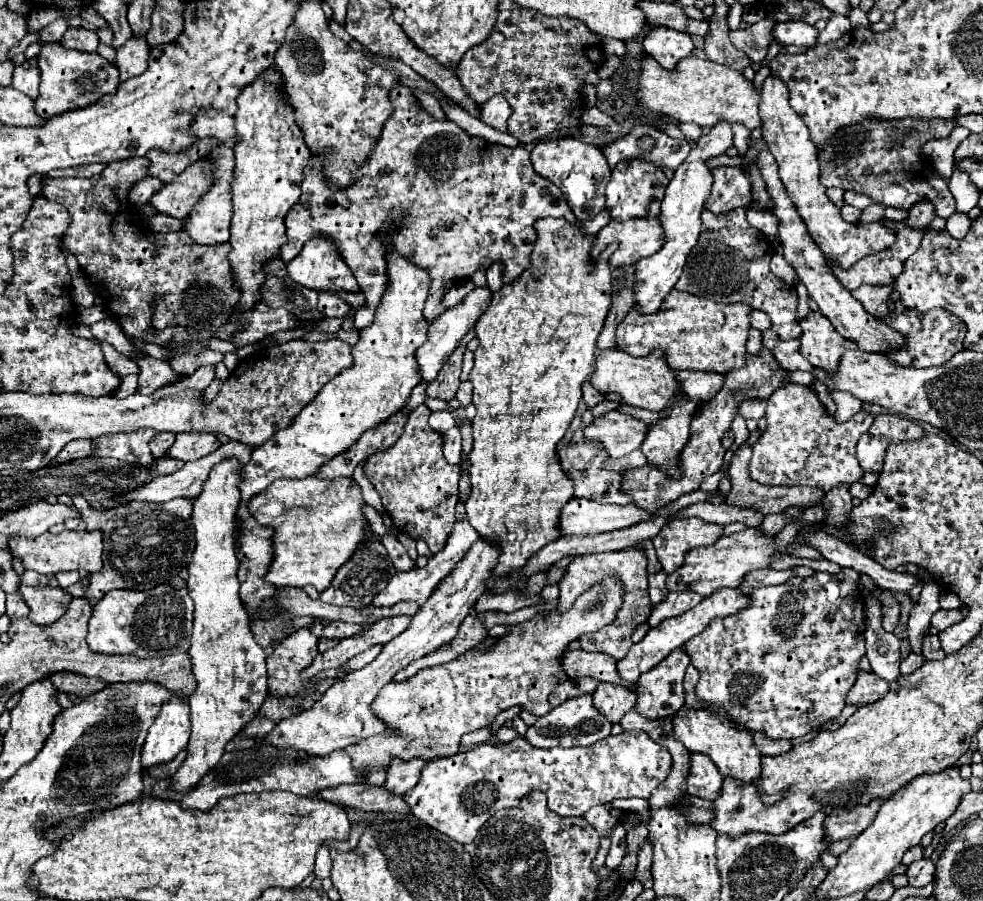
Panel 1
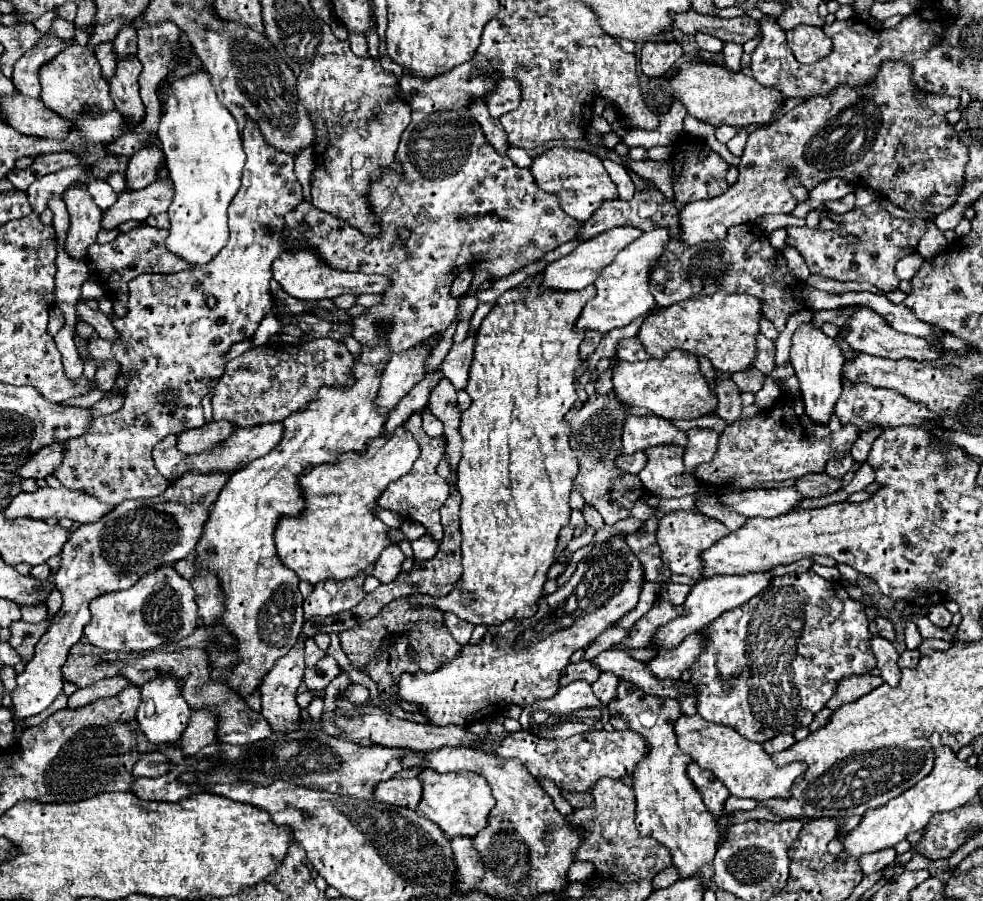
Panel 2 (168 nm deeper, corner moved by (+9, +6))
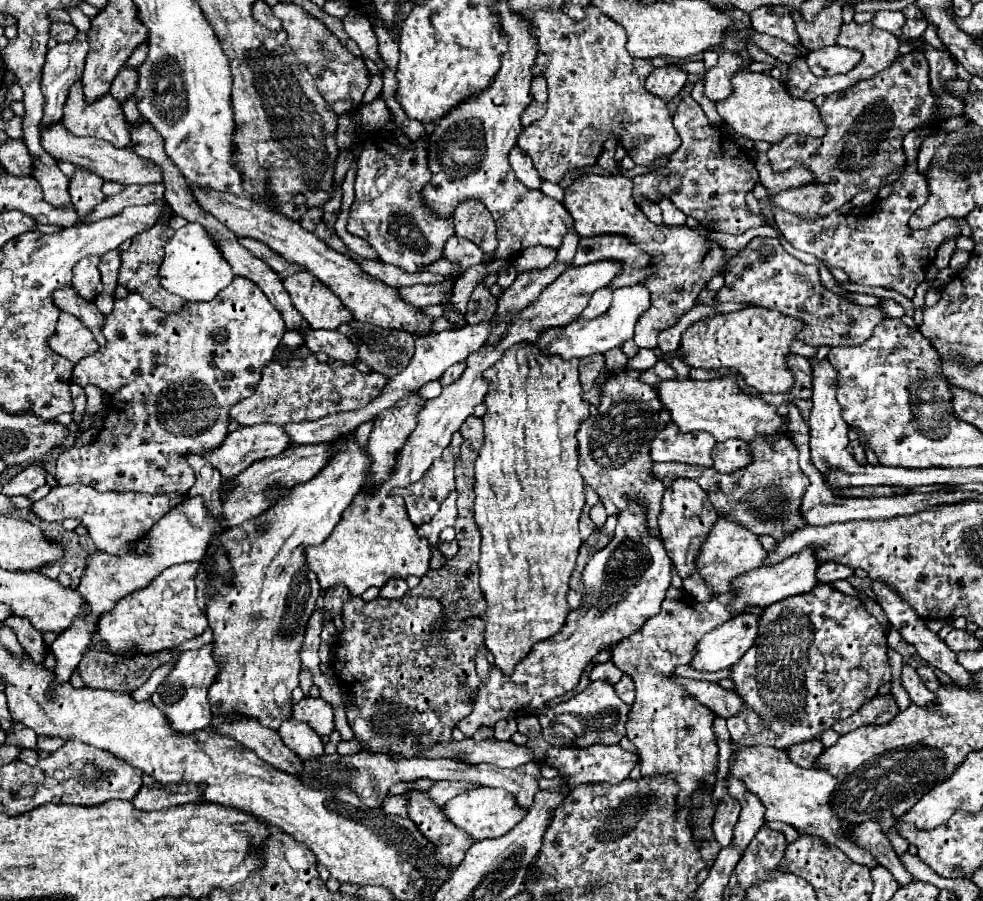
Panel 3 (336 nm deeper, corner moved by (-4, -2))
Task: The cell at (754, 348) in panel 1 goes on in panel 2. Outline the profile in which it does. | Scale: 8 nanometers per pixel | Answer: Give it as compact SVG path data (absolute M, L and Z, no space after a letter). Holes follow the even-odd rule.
M763 334L757 336L757 356L755 356L753 366L761 370L765 376L769 376L775 368L775 344L767 340Z

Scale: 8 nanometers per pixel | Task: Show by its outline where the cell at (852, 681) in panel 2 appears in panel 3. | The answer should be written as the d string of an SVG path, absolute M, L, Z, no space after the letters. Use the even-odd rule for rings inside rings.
M876 696L872 700L868 700L854 716L850 716L848 720L840 720L836 722L834 730L838 734L848 734L864 724L888 724L894 720L894 716L898 714L898 706L894 702L894 698L888 696Z

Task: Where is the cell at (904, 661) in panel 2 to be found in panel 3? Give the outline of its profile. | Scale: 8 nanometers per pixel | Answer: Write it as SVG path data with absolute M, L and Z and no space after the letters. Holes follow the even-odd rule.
M920 666L920 668L918 668L918 674L920 674L924 686L926 686L930 692L934 692L934 690L938 688L940 682L938 682L938 678L936 678L936 674L934 674L934 670L932 670L930 666Z

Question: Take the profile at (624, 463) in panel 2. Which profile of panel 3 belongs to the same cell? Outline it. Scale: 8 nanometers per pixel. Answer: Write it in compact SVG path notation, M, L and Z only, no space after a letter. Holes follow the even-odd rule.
M758 436L750 448L754 462L734 474L718 474L714 468L700 468L678 462L656 462L654 474L664 482L666 488L676 478L696 480L698 486L708 494L718 516L728 516L756 536L768 534L780 540L780 536L792 532L792 528L806 526L804 520L800 520L800 500L804 498L804 490L810 482L800 466L796 466L796 446L788 436L780 436L772 446L762 436Z

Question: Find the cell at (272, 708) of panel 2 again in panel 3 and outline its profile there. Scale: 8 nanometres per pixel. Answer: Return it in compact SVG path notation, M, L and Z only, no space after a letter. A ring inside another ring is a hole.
M290 718L280 726L278 734L282 742L300 756L300 760L312 760L322 756L324 752L320 736L312 728L308 728L308 724L298 724Z

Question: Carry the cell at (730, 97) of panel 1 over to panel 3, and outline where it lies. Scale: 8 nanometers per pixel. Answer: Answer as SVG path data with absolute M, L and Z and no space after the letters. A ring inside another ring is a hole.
M740 70L732 78L734 92L728 96L728 100L718 102L720 118L734 128L740 136L746 136L750 140L766 140L770 144L778 144L790 134L800 136L824 136L826 124L820 118L818 106L808 100L800 100L794 96L788 96L788 88L784 88L782 80L772 78L770 74L756 74L750 70Z

